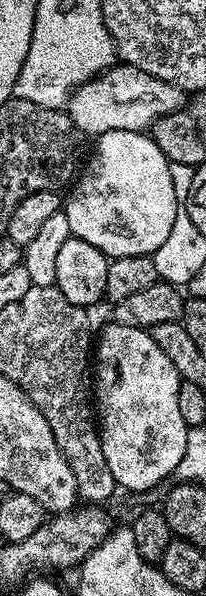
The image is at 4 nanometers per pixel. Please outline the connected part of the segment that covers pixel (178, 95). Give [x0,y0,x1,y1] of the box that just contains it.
[67,63,186,139]

